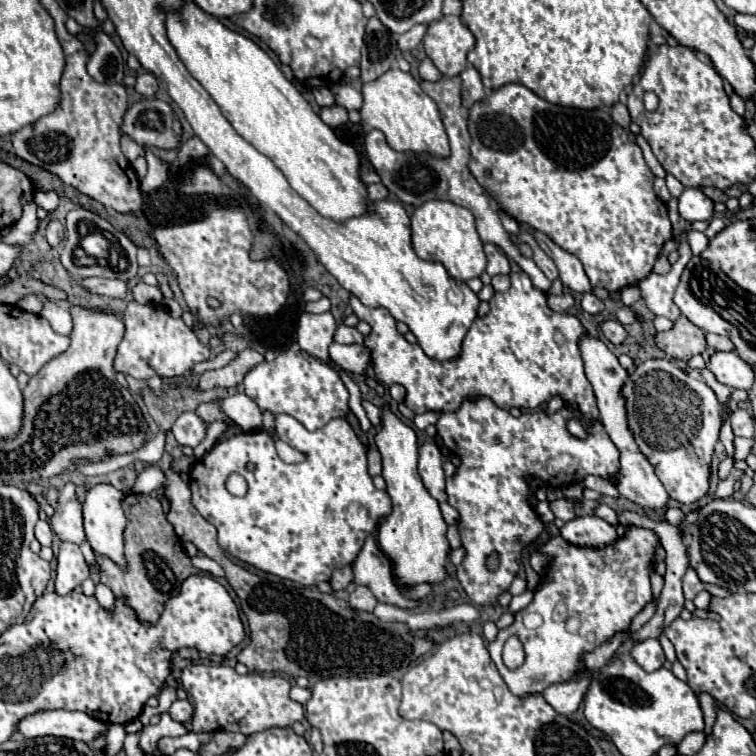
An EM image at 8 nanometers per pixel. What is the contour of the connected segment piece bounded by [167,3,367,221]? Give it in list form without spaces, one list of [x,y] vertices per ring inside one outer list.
[[[187,3],[183,13],[171,13],[167,17],[167,35],[179,59],[215,99],[235,131],[259,153],[265,153],[311,207],[333,221],[363,215],[367,185],[361,179],[359,151],[341,141],[333,129],[321,121],[263,49],[241,33],[227,29],[195,3]]]

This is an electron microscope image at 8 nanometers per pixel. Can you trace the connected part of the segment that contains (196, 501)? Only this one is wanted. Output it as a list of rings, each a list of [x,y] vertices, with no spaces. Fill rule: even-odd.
[[[279,413],[275,417],[275,435],[301,451],[305,461],[295,465],[283,463],[275,451],[273,435],[265,429],[231,435],[213,445],[213,449],[189,471],[189,487],[193,493],[191,503],[211,525],[215,525],[219,547],[225,553],[231,553],[239,561],[277,577],[291,579],[301,585],[317,585],[331,579],[333,569],[355,561],[367,535],[371,535],[377,523],[391,513],[391,499],[385,491],[379,491],[373,485],[367,473],[367,449],[345,419],[333,419],[323,429],[307,431],[295,417]],[[247,463],[253,463],[255,471],[249,471]],[[229,473],[239,473],[247,479],[249,489],[245,497],[235,497],[225,489]]]

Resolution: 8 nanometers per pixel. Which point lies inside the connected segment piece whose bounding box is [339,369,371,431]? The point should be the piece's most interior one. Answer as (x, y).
(355, 402)

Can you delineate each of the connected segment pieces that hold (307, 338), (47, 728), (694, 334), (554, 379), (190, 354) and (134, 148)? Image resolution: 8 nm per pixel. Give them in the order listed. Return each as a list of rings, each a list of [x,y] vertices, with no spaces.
[[[303,313],[299,317],[297,343],[301,351],[309,353],[311,357],[331,363],[327,349],[333,343],[333,333],[335,333],[335,319],[331,313],[321,313],[321,315]]]
[[[41,711],[23,719],[17,729],[27,739],[53,735],[91,743],[93,739],[105,735],[109,725],[95,721],[95,717],[81,711]]]
[[[679,317],[669,331],[655,333],[655,343],[671,359],[687,359],[695,353],[703,353],[707,347],[703,331],[687,317]]]
[[[517,271],[511,273],[511,289],[505,293],[495,293],[489,301],[491,311],[477,319],[469,333],[463,339],[463,349],[459,359],[455,361],[435,361],[429,359],[419,345],[411,345],[405,337],[395,329],[395,319],[383,307],[365,307],[355,295],[349,301],[353,313],[371,325],[371,333],[365,337],[365,345],[371,349],[371,361],[375,369],[375,377],[385,385],[399,383],[405,387],[405,405],[413,413],[425,411],[445,411],[453,413],[463,405],[463,401],[487,397],[501,409],[537,409],[547,403],[555,395],[563,399],[565,405],[573,405],[579,409],[579,415],[585,421],[599,421],[599,409],[595,409],[595,393],[591,393],[591,383],[585,377],[583,357],[579,357],[579,337],[583,337],[585,329],[581,321],[573,315],[553,313],[547,307],[547,295],[541,289],[535,289],[527,273]]]
[[[131,301],[123,313],[123,323],[125,323],[125,335],[117,349],[115,369],[135,379],[149,379],[153,375],[177,377],[189,371],[195,363],[209,359],[211,355],[209,345],[205,345],[195,335],[195,331],[185,325],[183,319],[171,317],[163,309],[163,305],[153,305],[151,309],[151,305]]]
[[[123,137],[121,139],[121,151],[123,151],[123,155],[133,163],[137,157],[141,157],[141,155],[145,155],[145,149],[141,147],[141,145],[137,145],[135,141],[131,141],[129,137]]]

